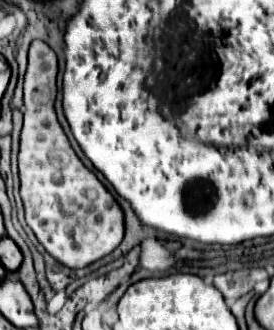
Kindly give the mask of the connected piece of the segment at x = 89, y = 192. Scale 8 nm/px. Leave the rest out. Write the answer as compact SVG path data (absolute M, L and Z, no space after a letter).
M33 41L25 73L23 131L19 147L19 181L25 207L25 221L45 251L69 269L87 267L109 255L125 235L125 213L113 195L103 187L75 155L55 115L57 55L43 41Z

